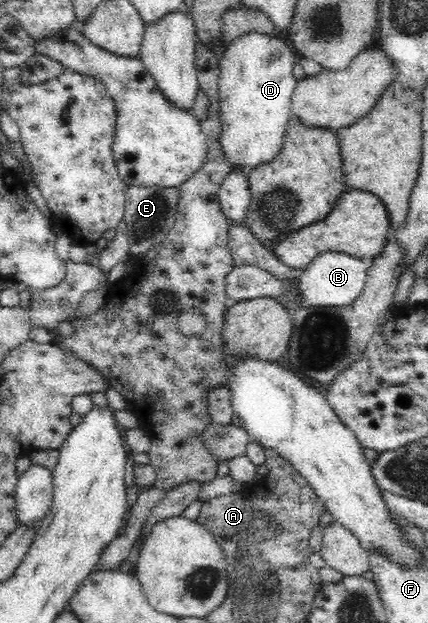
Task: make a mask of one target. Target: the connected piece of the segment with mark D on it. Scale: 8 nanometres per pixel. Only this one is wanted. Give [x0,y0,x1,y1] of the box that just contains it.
[218,31,298,170]

